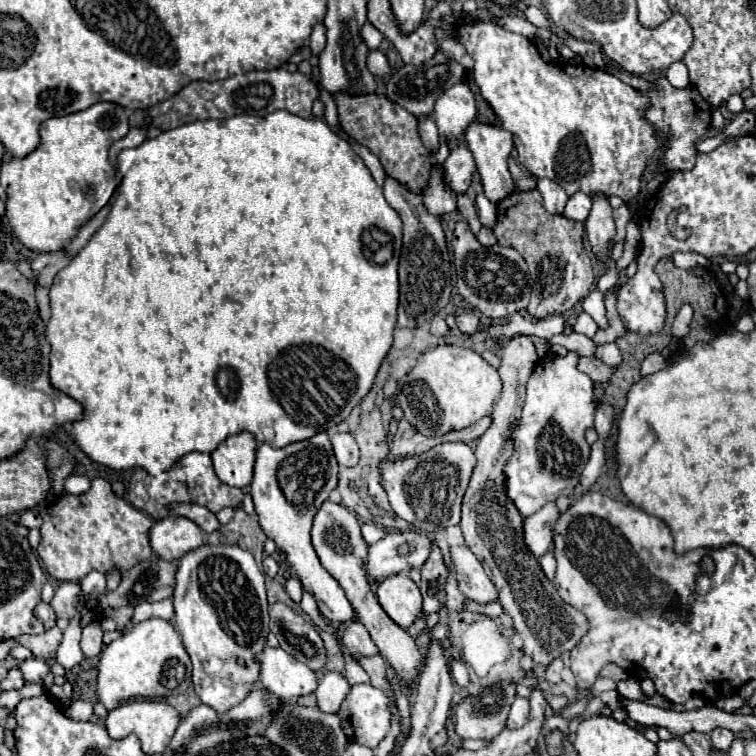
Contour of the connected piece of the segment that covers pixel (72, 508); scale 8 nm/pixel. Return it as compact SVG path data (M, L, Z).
M93 479L91 489L81 495L61 495L53 505L41 507L41 543L37 547L51 577L67 583L81 583L89 571L111 573L119 569L127 573L139 561L147 561L153 549L149 545L149 531L153 519L123 501L111 491L107 479Z

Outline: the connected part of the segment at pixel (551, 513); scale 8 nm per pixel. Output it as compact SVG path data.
M547 503L535 515L523 521L523 541L527 549L535 555L535 559L543 557L551 549L553 543L553 523L559 517L559 509L555 503Z

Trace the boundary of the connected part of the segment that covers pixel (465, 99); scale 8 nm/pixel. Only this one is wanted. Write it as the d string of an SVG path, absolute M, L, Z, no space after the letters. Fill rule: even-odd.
M457 83L437 99L431 117L437 123L441 137L455 141L465 135L467 125L471 125L471 121L477 117L475 95L465 83Z

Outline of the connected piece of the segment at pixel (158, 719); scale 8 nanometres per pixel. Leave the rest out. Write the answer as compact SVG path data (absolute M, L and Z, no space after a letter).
M127 701L121 703L117 709L109 711L107 721L105 721L105 729L109 733L111 739L123 739L131 733L135 733L141 741L141 749L147 755L155 755L155 753L163 753L171 741L171 737L175 735L175 729L179 725L179 713L163 701Z

